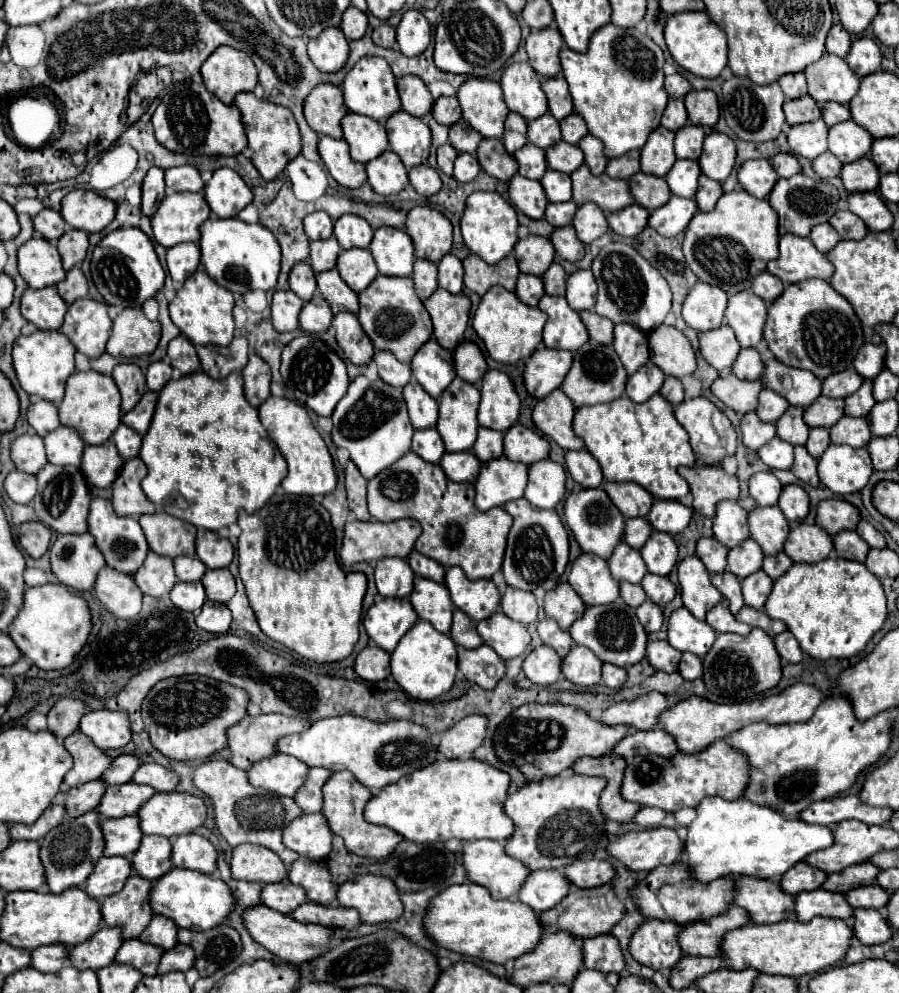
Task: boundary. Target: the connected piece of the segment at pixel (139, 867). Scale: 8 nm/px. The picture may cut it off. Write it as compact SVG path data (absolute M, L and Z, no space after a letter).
M144 836L140 848L132 856L132 868L148 880L156 880L160 874L166 874L172 868L170 840L160 836Z

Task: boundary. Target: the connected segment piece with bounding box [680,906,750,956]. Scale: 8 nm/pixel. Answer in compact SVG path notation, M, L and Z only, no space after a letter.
M732 906L718 918L684 926L684 930L680 932L680 946L684 954L692 956L722 956L720 944L724 940L724 934L744 924L750 924L748 914L744 914L744 910L740 910L738 906Z

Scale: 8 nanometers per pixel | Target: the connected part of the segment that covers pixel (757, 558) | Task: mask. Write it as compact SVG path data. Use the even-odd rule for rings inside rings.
M748 538L728 552L728 570L736 574L736 578L744 580L746 576L762 568L762 558L764 554L760 546L752 538Z

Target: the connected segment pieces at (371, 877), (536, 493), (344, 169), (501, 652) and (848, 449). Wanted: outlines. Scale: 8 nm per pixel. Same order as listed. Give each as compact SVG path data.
M360 874L350 882L344 882L338 888L338 896L336 896L340 906L350 906L356 908L360 912L362 922L366 924L380 924L380 922L390 922L400 918L400 914L404 912L404 904L400 902L400 892L396 888L396 884L386 878L386 876L378 876L378 874Z
M550 458L540 460L528 470L528 486L524 498L536 508L554 508L566 492L566 472Z
M322 136L318 142L318 154L326 164L330 176L346 188L360 188L366 182L364 164L352 162L348 154L348 142L336 140L330 136Z
M496 612L490 618L478 622L476 626L484 644L492 646L496 654L504 660L516 658L528 650L530 634L526 626L520 622L514 622L504 612Z
M830 444L818 460L820 482L834 494L860 492L868 484L870 474L872 462L866 448Z

